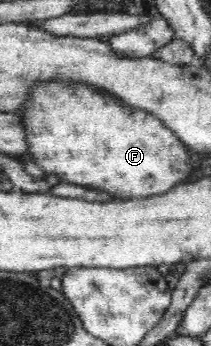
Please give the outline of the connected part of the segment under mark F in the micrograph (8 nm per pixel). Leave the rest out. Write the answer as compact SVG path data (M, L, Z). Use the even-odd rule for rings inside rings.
M39 82L21 116L29 142L28 153L44 173L56 176L59 181L107 192L117 200L145 199L167 193L194 170L189 149L160 119L81 82Z

